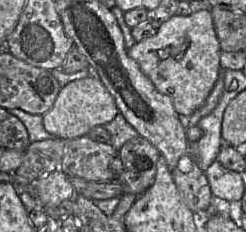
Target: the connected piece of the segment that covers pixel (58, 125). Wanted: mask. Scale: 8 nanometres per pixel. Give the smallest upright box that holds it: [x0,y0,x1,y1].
[43,74,119,141]

